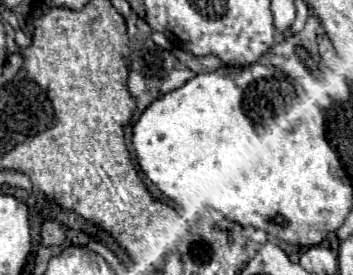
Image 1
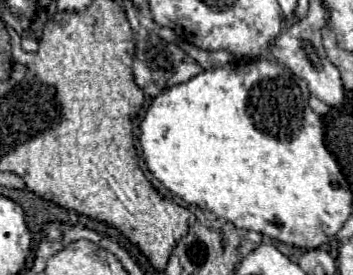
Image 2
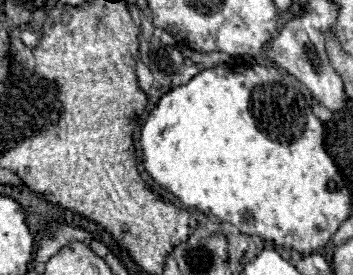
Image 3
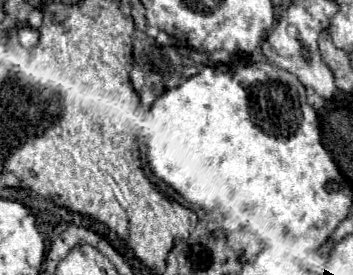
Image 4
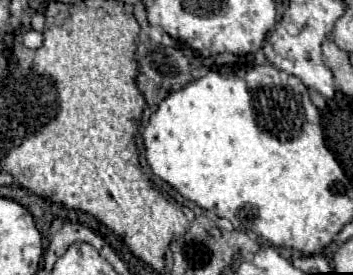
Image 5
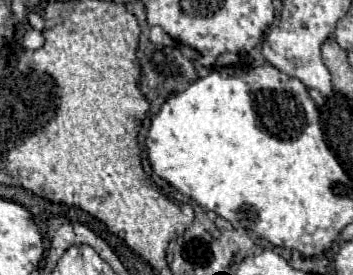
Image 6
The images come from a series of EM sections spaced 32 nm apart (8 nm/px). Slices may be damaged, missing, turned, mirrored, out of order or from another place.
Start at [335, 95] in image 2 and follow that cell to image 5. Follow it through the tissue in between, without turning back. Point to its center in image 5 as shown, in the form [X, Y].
[294, 47]

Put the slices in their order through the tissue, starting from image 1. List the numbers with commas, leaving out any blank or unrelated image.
1, 2, 3, 4, 5, 6

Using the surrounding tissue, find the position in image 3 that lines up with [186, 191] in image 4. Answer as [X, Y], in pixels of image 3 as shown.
[181, 192]

